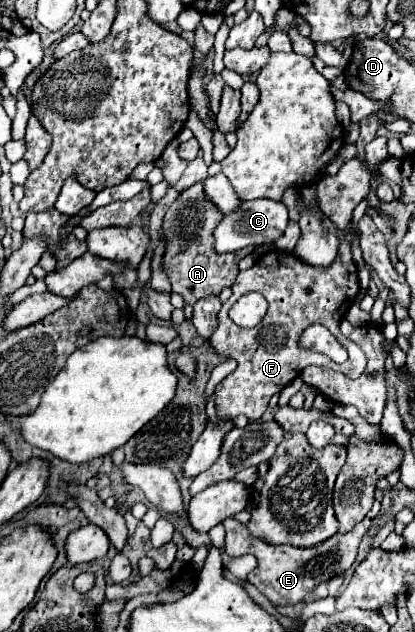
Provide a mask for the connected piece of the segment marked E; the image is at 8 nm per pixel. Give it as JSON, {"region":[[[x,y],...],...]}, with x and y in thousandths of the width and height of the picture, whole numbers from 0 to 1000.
{"region":[[[906,793],[901,802],[892,805],[892,812],[848,840],[810,843],[790,856],[766,859],[761,866],[723,866],[723,869],[704,866],[704,862],[646,862],[631,853],[617,853],[588,828],[578,828],[564,818],[549,818],[535,824],[535,831],[545,837],[545,875],[554,881],[573,881],[573,878],[593,878],[593,875],[617,878],[622,897],[612,900],[612,907],[598,910],[598,919],[612,922],[622,929],[622,935],[636,938],[660,957],[713,957],[733,948],[737,938],[747,938],[752,932],[761,932],[776,922],[790,922],[800,913],[824,910],[829,903],[839,903],[848,897],[858,875],[863,875],[863,862],[867,862],[872,850],[882,847],[882,840],[892,837],[911,809],[916,809],[916,796]]]}

